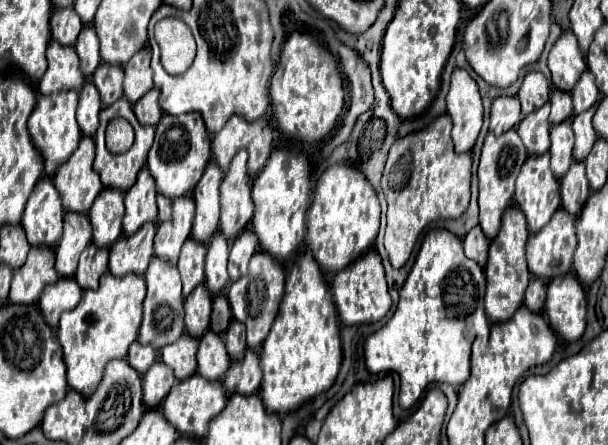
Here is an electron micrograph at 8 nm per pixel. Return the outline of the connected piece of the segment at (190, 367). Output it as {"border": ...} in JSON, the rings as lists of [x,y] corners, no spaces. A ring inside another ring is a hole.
{"border":[[[183,333],[175,343],[169,343],[161,349],[161,359],[175,371],[175,377],[183,381],[197,371],[197,349],[199,339],[191,339],[191,335]]]}

